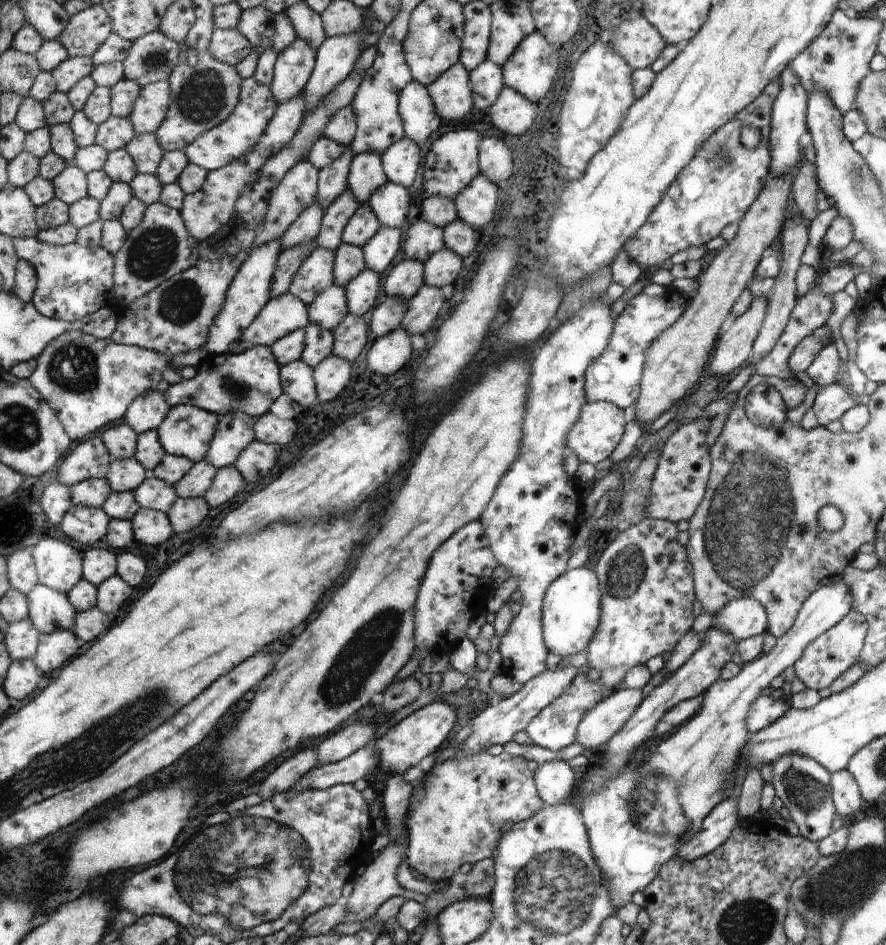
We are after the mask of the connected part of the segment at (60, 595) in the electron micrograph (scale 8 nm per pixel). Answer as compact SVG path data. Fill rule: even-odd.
M39 584L29 594L31 619L42 633L74 630L78 611L69 594Z

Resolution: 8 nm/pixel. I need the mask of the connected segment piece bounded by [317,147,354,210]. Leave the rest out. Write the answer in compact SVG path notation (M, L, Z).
M348 147L338 160L320 170L320 182L317 184L320 193L317 195L317 202L322 209L330 207L347 189L349 166L353 158Z

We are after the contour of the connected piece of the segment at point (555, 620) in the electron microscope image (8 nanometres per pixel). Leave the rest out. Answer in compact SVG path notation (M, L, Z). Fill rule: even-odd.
M584 566L566 570L553 580L542 604L542 628L548 649L563 658L587 650L600 622L601 590L597 573Z

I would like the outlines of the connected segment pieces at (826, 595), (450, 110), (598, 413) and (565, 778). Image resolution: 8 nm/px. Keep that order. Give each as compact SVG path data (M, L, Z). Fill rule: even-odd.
M844 578L825 587L817 588L802 603L797 622L785 635L777 637L774 648L752 662L745 663L741 671L731 679L718 678L717 682L714 682L704 692L699 711L656 746L656 750L651 752L641 772L635 772L634 763L630 764L618 778L610 780L596 795L590 795L583 801L581 814L584 816L585 827L588 829L589 845L593 851L595 863L605 879L609 897L615 909L632 902L632 894L637 890L643 892L657 878L661 868L676 856L679 846L696 835L705 818L718 803L724 800L721 798L723 784L731 768L736 767L735 760L741 748L745 747L746 734L748 734L745 720L753 702L759 697L760 690L766 688L772 682L772 678L780 676L782 670L792 668L812 639L816 639L835 624L840 623L852 610L853 604L854 596Z
M458 62L427 86L438 116L454 122L462 120L472 110L473 90L468 82L468 70Z
M608 401L586 403L581 408L579 419L568 434L568 445L571 453L576 454L580 463L590 462L595 465L614 452L622 434L624 434L624 411L618 408L618 405Z
M562 759L546 761L533 772L540 798L546 805L555 805L570 800L576 786L572 766Z

